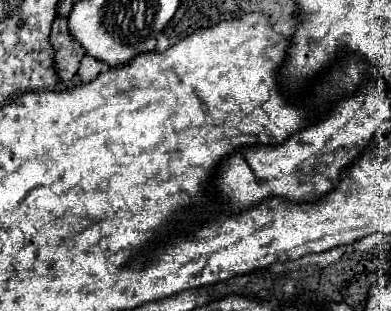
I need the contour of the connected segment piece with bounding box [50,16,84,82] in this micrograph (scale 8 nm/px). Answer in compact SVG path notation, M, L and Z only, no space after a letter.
M58 16L54 20L50 44L54 48L54 68L60 76L60 82L70 82L78 70L84 52L82 48L78 48L78 44L74 44L74 40L70 40L70 34L66 32L66 18Z

